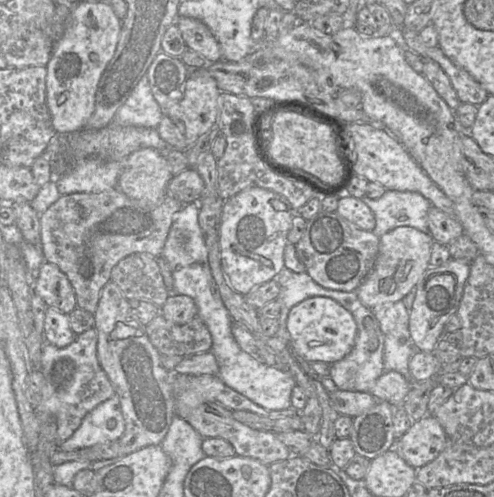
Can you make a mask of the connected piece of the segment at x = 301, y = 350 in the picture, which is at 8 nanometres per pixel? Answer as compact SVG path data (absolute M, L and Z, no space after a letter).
M324 296L309 297L291 308L287 318L290 349L309 363L324 362L331 365L351 352L355 344L357 325L353 315L335 300Z

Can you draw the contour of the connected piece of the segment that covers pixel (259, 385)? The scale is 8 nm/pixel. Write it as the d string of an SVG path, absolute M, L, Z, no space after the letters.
M194 201L183 205L174 215L162 256L156 257L169 295L170 292L187 295L195 301L198 317L211 333L213 343L210 351L219 366L217 376L224 384L267 410L285 410L292 407L291 393L296 382L290 371L256 361L236 342L231 330L233 320L223 303L210 269L205 236L198 221L200 203Z

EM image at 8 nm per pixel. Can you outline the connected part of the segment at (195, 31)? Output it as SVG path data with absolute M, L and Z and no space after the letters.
M178 16L176 21L187 47L205 57L209 62L222 59L221 48L209 28L200 20Z

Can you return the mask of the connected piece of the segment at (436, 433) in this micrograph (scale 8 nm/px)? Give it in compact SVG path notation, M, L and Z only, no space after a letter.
M425 415L414 422L394 443L393 449L411 467L418 469L433 461L444 449L446 434L436 417Z

